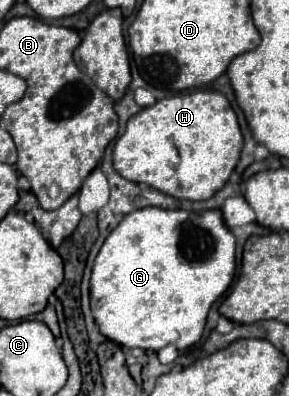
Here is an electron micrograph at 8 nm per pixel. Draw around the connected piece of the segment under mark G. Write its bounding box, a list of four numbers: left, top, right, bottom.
[91,207,236,351]

